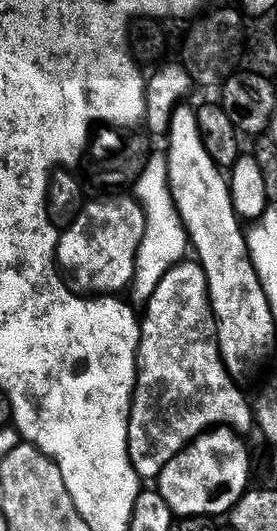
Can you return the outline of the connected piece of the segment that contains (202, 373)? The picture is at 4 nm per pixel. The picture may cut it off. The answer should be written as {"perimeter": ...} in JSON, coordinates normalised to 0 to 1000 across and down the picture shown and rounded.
{"perimeter":[[[635,493],[621,497],[610,510],[570,531],[567,544],[556,546],[549,557],[527,565],[534,582],[513,588],[505,657],[491,663],[491,733],[477,744],[477,778],[462,789],[462,853],[477,864],[480,878],[498,885],[513,878],[513,863],[527,855],[527,844],[534,844],[542,829],[570,814],[563,765],[570,765],[578,746],[628,746],[628,772],[650,772],[650,761],[657,765],[715,761],[715,765],[729,765],[729,772],[744,768],[744,780],[751,780],[751,761],[780,761],[780,772],[816,768],[816,780],[830,780],[830,787],[823,783],[794,787],[794,798],[783,791],[773,791],[773,806],[834,802],[841,808],[870,810],[866,806],[903,804],[910,791],[917,793],[917,768],[906,759],[881,768],[845,768],[845,765],[823,765],[787,746],[758,746],[758,742],[722,734],[722,727],[736,727],[751,719],[773,719],[773,712],[801,716],[794,708],[823,702],[823,699],[787,697],[787,689],[801,689],[809,684],[773,682],[765,678],[773,667],[715,667],[715,663],[794,663],[794,653],[780,635],[780,603],[765,595],[765,571],[751,559],[751,525],[736,514],[736,505],[715,493],[679,495]]]}

